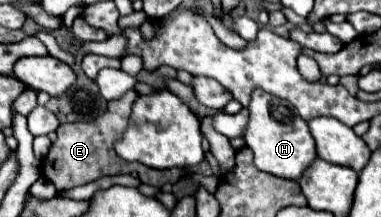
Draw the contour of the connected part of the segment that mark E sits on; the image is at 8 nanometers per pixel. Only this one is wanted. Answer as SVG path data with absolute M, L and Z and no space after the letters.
M128 91L120 99L108 101L108 109L100 117L96 117L96 121L66 123L66 125L58 127L58 131L56 131L58 137L52 143L48 155L40 163L42 175L56 185L58 193L72 189L72 187L78 187L78 185L84 185L84 183L90 183L90 181L96 181L98 177L104 177L104 175L124 175L124 173L128 173L128 175L136 175L142 183L148 183L152 187L164 185L164 181L176 183L186 175L186 171L180 169L180 167L158 171L158 169L150 169L150 167L140 165L140 163L126 163L126 161L116 157L114 141L118 141L122 131L128 127L128 117L130 117L130 111L132 111L136 97L138 97L136 91Z

